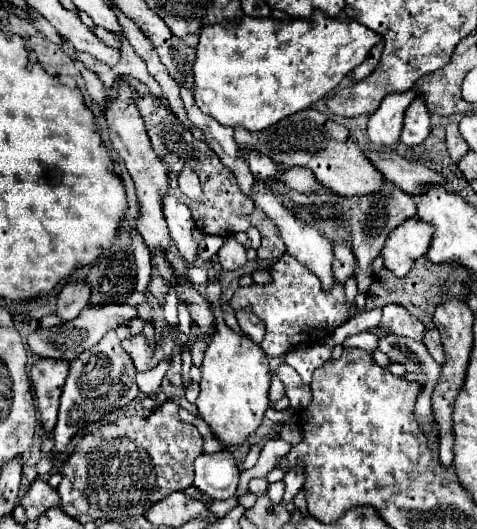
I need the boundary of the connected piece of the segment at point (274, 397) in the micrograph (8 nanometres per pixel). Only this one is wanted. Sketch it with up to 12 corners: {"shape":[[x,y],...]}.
{"shape":[[272,377],[270,407],[284,397],[284,385]]}

